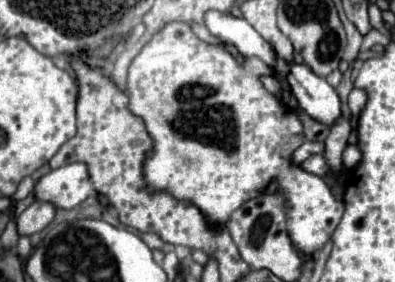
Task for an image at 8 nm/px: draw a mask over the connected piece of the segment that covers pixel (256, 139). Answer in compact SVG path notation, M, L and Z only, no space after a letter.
M172 22L172 24L164 26L164 28L142 48L142 52L134 58L134 62L132 62L130 70L128 70L128 86L126 86L126 94L130 96L130 104L128 104L128 106L130 106L132 114L136 114L136 116L140 116L140 118L144 120L148 134L154 138L154 150L152 150L152 154L148 156L148 160L146 160L146 164L144 164L144 180L146 180L146 184L148 184L148 190L170 190L174 198L178 198L178 200L188 200L188 202L196 204L196 206L206 214L208 222L212 222L212 224L224 224L236 208L240 208L248 198L254 198L256 194L260 194L262 190L266 190L268 184L276 178L276 180L280 182L280 188L282 188L284 196L286 196L288 234L290 234L290 238L292 238L292 242L294 242L296 248L300 248L304 254L312 254L312 252L320 250L320 248L326 244L326 240L332 236L332 232L336 230L338 222L340 222L342 216L344 216L344 208L346 208L346 206L344 206L344 202L340 202L340 200L334 198L330 186L328 186L320 176L308 174L308 172L300 170L300 166L294 166L294 164L292 164L292 152L304 142L302 122L296 118L296 114L294 114L288 106L284 106L282 102L278 102L276 98L272 98L272 96L264 90L262 82L258 80L262 74L272 74L272 68L268 68L268 66L266 66L264 62L260 62L258 58L246 58L246 62L244 62L242 66L238 66L238 62L232 58L232 54L228 54L222 46L212 46L212 44L200 42L198 36L194 36L194 32L190 30L188 24L184 24L184 22Z

